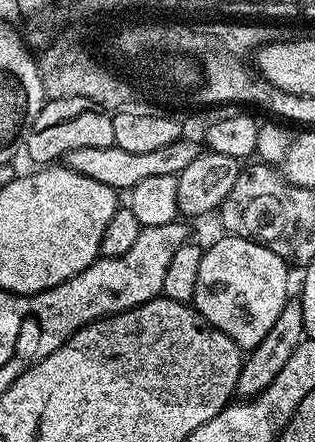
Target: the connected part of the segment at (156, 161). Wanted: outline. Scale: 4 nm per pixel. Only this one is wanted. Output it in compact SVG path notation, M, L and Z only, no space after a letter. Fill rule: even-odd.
M182 136L164 148L155 148L152 152L127 152L124 148L111 145L107 148L75 148L75 152L65 155L63 162L70 170L79 172L79 176L87 176L90 180L99 180L99 184L107 184L107 188L118 192L127 192L135 184L141 183L151 176L177 176L195 160L199 147L188 142Z

